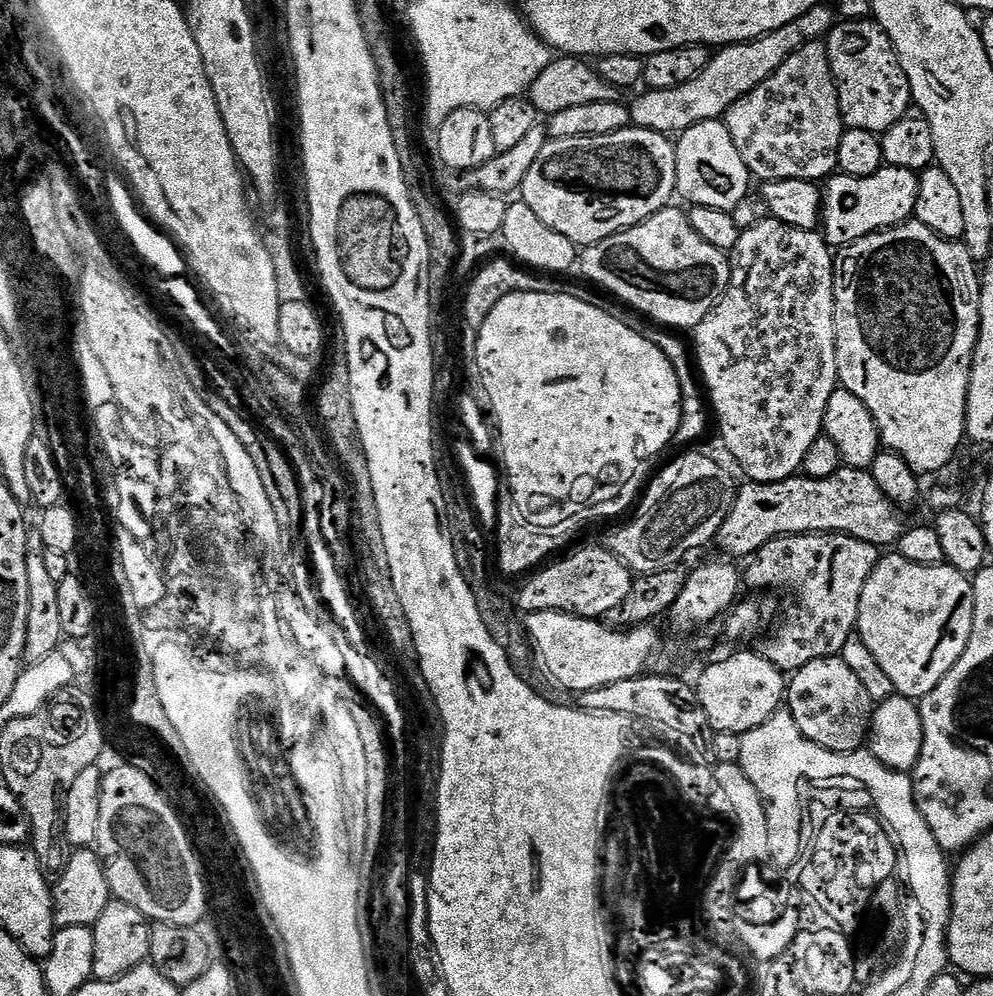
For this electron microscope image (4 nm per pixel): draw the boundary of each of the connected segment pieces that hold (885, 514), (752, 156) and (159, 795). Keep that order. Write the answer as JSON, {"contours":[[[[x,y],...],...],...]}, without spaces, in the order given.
{"contours":[[[[841,466],[830,478],[817,480],[797,474],[769,484],[744,482],[739,485],[734,506],[726,514],[726,522],[722,522],[714,544],[728,558],[751,558],[766,542],[803,532],[843,532],[867,544],[892,546],[906,527],[900,512],[898,505],[882,494],[871,471],[862,468]]],[[[814,40],[790,54],[762,86],[738,98],[722,121],[757,181],[827,181],[837,171],[838,146],[846,131],[827,47]]],[[[123,767],[104,772],[98,834],[94,845],[104,865],[109,893],[115,899],[126,902],[126,906],[134,906],[134,910],[157,924],[173,924],[183,928],[199,925],[199,920],[210,912],[210,888],[189,829],[176,817],[179,816],[177,809],[168,803],[167,796],[157,788],[153,780],[146,778],[142,770]]]]}

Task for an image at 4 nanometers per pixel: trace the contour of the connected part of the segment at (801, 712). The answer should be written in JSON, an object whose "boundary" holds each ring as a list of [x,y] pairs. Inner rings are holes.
{"boundary":[[[838,655],[806,662],[806,666],[791,673],[786,684],[786,710],[810,742],[831,752],[858,752],[865,747],[868,729],[872,727],[874,702],[870,694],[866,694],[866,686],[862,686],[862,681],[854,675],[854,670],[850,670],[850,666],[846,666],[844,659]]]}

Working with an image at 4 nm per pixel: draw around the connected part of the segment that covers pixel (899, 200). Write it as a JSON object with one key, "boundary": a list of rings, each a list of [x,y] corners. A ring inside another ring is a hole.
{"boundary":[[[881,166],[866,178],[833,175],[823,185],[820,201],[819,227],[824,241],[833,249],[839,250],[875,232],[907,224],[916,211],[919,181],[917,173],[887,166]]]}

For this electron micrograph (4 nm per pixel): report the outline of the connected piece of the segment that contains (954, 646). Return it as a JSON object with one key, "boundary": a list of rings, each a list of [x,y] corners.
{"boundary":[[[895,554],[881,555],[874,566],[866,586],[862,586],[862,602],[858,602],[856,632],[866,642],[870,654],[878,661],[878,666],[886,670],[895,695],[904,696],[917,702],[924,699],[942,678],[962,658],[966,642],[974,626],[974,590],[971,579],[945,562],[938,566],[918,566],[918,562],[906,562],[906,558]]]}

